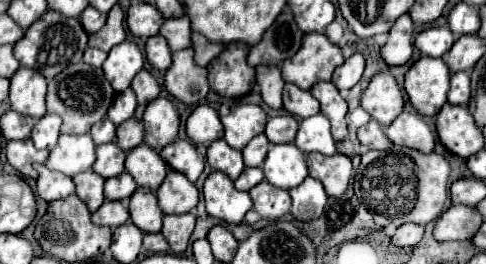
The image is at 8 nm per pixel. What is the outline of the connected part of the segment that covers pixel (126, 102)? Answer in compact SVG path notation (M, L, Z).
M127 89L127 91L123 91L123 93L117 93L117 95L115 95L115 101L113 101L113 105L109 107L107 117L109 117L115 125L119 125L119 123L123 123L125 119L133 117L135 107L137 107L135 93L133 93L131 89Z

